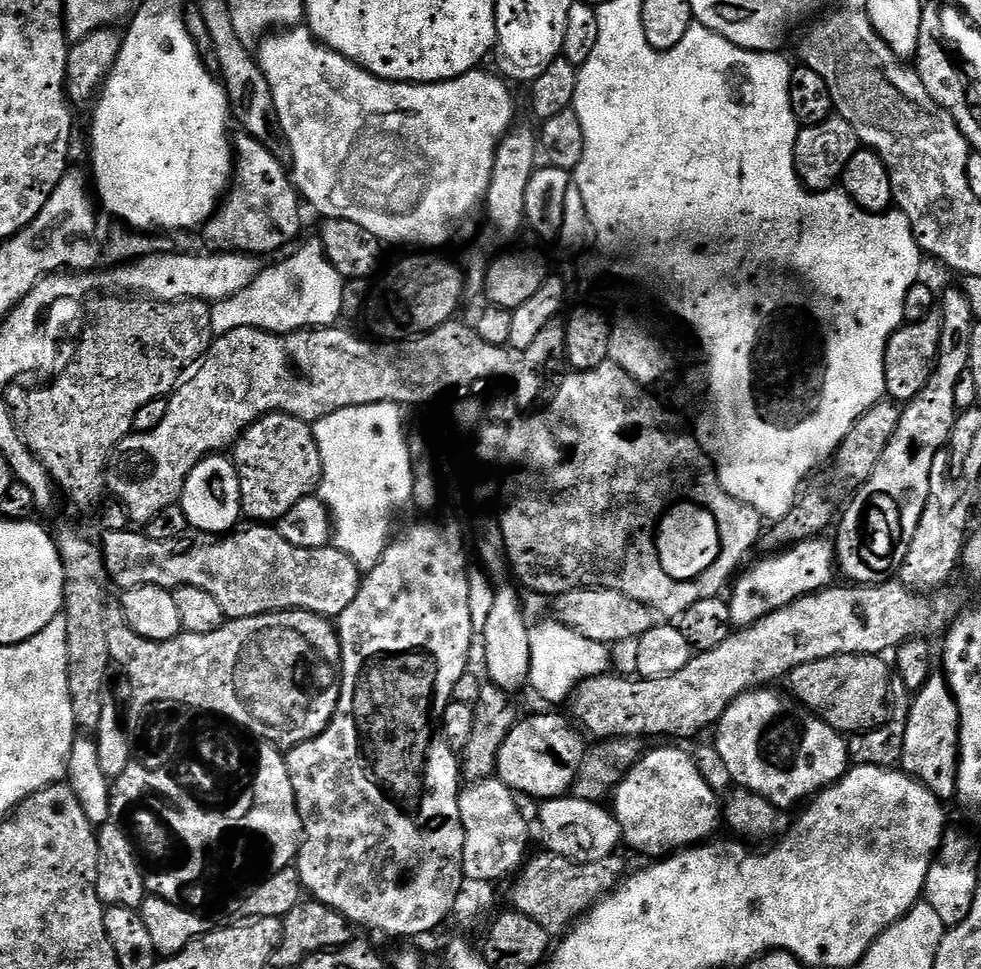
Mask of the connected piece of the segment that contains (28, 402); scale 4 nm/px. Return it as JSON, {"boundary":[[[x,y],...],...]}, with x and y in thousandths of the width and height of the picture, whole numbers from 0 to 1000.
{"boundary":[[[106,308],[96,318],[96,325],[104,328],[102,351],[86,351],[88,357],[80,357],[88,361],[84,362],[84,369],[92,374],[92,380],[76,380],[70,375],[66,384],[46,400],[28,405],[21,398],[13,398],[6,406],[6,416],[20,451],[53,490],[54,501],[60,507],[62,504],[66,514],[77,524],[97,525],[107,515],[105,512],[108,512],[108,488],[112,483],[112,472],[136,445],[137,427],[141,427],[149,415],[174,410],[189,385],[211,367],[218,350],[216,320],[207,310],[143,308],[140,314],[121,314],[118,310],[110,309],[118,308]]]}

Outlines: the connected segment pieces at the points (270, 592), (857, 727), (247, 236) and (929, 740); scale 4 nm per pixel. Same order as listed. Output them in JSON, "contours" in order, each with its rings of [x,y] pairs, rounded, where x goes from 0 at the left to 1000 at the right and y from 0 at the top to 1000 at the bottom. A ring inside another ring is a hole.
{"contours":[[[[261,539],[257,545],[246,544],[232,552],[193,551],[173,559],[157,559],[146,548],[106,549],[104,569],[110,598],[122,609],[161,605],[178,609],[188,605],[198,605],[210,609],[226,625],[232,640],[259,638],[272,632],[319,632],[322,636],[346,638],[349,630],[361,621],[367,608],[369,589],[353,571],[341,563],[312,568],[308,563],[296,563],[292,555],[277,543]]],[[[900,676],[896,677],[851,677],[850,679],[842,679],[841,681],[835,681],[834,683],[826,683],[822,687],[811,689],[805,696],[805,703],[807,702],[807,714],[806,717],[813,723],[814,730],[825,734],[829,739],[835,741],[835,743],[841,743],[851,755],[857,757],[876,757],[878,755],[890,755],[892,751],[897,751],[901,747],[904,747],[907,742],[907,735],[905,736],[905,721],[909,718],[909,702],[911,706],[911,693],[905,685]]],[[[246,135],[244,137],[245,141],[240,141],[239,144],[239,185],[220,219],[212,226],[212,230],[208,232],[206,236],[206,243],[208,243],[208,248],[213,253],[213,257],[222,260],[243,260],[246,262],[252,262],[254,264],[259,264],[262,266],[270,266],[276,260],[281,260],[284,256],[290,256],[302,243],[306,239],[306,211],[308,215],[308,203],[302,196],[302,191],[296,181],[295,174],[292,172],[291,166],[284,165],[279,158],[272,153],[267,147],[263,147],[257,139],[253,136]]],[[[952,696],[933,715],[930,731],[925,732],[922,759],[920,796],[949,815],[960,828],[975,819],[975,800],[979,794],[979,733],[961,697]]]]}

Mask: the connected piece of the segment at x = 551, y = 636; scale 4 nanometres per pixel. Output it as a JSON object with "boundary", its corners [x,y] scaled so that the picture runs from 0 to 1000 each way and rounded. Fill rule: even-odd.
{"boundary":[[[560,638],[556,644],[543,643],[540,648],[540,696],[538,706],[559,727],[571,727],[580,721],[587,711],[604,700],[621,692],[621,670],[615,665],[603,665],[587,652]]]}

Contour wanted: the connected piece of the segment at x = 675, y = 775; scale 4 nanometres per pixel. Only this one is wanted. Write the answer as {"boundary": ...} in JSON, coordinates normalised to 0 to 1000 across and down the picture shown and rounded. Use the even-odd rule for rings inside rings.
{"boundary":[[[677,771],[681,772],[669,772],[666,774],[666,776],[657,775],[655,779],[653,779],[652,783],[648,785],[648,789],[646,789],[646,792],[644,792],[643,795],[637,799],[635,805],[633,805],[632,808],[628,810],[627,818],[622,826],[622,834],[626,839],[626,849],[630,856],[631,862],[634,864],[635,870],[637,867],[637,869],[640,870],[642,874],[649,875],[649,877],[652,879],[673,879],[669,881],[681,881],[686,877],[696,877],[699,875],[704,875],[706,873],[713,873],[719,870],[723,864],[725,864],[722,862],[724,862],[725,859],[729,857],[730,846],[732,850],[732,847],[736,842],[735,827],[732,825],[731,818],[726,817],[724,811],[720,809],[720,804],[716,803],[712,797],[712,791],[709,789],[708,783],[706,783],[702,777],[700,780],[700,778],[697,777],[695,773],[693,773],[696,771]]]}

